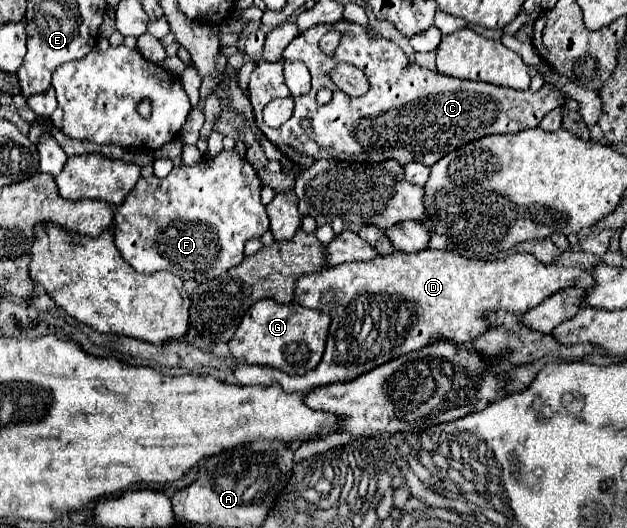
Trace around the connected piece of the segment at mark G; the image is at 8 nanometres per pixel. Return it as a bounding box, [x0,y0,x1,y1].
[229,300,331,376]

